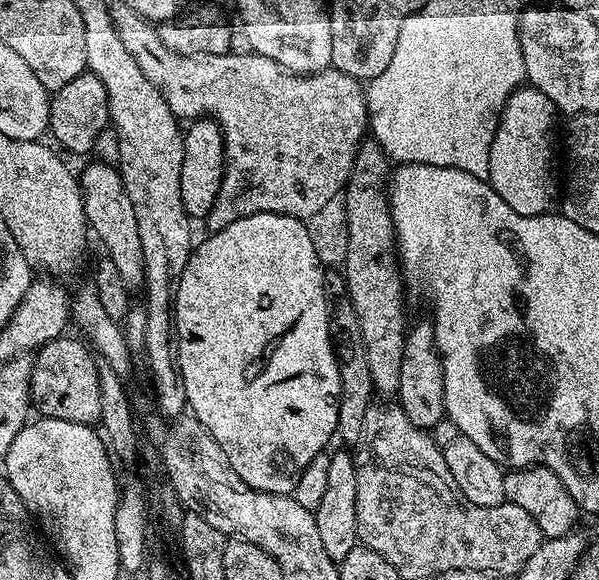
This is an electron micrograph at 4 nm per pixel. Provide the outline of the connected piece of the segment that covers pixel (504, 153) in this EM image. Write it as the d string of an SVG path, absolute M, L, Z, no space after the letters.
M529 86L514 89L514 95L498 119L496 138L492 138L488 158L488 182L516 214L542 216L559 203L558 168L554 165L554 131L558 128L558 119L560 113L552 98Z

